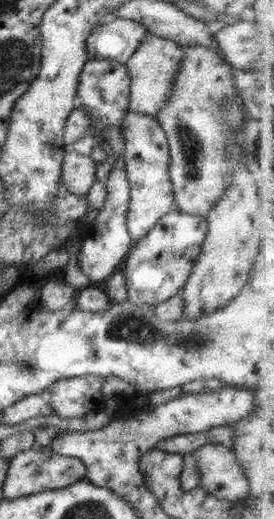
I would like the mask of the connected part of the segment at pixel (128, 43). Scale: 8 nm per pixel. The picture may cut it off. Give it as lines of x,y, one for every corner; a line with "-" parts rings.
112,18
93,28
86,52
91,52
95,59
116,60
124,65
147,36
151,34
140,22

